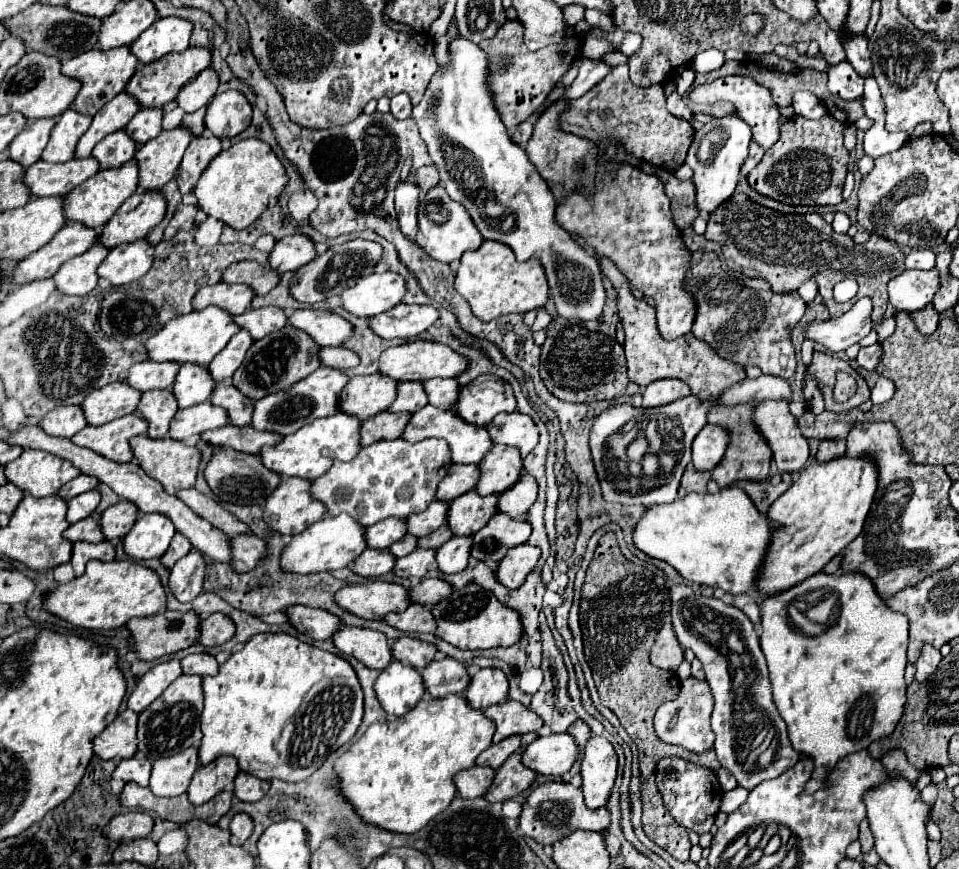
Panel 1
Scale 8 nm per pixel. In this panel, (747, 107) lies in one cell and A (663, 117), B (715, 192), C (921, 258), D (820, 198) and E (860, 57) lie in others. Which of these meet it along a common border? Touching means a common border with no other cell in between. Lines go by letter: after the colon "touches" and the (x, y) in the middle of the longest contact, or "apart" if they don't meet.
A: apart
B: touches (745, 123)
C: apart
D: touches (777, 140)
E: apart

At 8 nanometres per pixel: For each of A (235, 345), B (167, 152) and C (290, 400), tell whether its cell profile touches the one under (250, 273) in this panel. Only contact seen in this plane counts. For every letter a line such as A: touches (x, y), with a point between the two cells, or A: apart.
A: apart
B: apart
C: apart

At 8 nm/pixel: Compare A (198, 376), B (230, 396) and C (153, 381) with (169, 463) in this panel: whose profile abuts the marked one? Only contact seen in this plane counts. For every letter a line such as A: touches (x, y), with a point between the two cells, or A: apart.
A: apart
B: apart
C: apart

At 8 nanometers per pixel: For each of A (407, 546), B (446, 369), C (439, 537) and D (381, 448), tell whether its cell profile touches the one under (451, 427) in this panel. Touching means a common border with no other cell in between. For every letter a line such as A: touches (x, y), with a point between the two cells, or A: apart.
A: apart
B: apart
C: apart
D: touches (431, 437)

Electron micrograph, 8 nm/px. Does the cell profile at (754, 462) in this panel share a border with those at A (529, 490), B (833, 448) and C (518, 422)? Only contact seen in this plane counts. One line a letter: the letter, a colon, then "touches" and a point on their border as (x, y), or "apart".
A: apart
B: apart
C: apart

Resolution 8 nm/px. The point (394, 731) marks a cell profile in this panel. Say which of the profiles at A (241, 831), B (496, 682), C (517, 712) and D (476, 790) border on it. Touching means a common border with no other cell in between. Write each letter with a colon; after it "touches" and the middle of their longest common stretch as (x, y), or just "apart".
A: apart
B: touches (470, 705)
C: touches (493, 725)
D: touches (455, 774)

